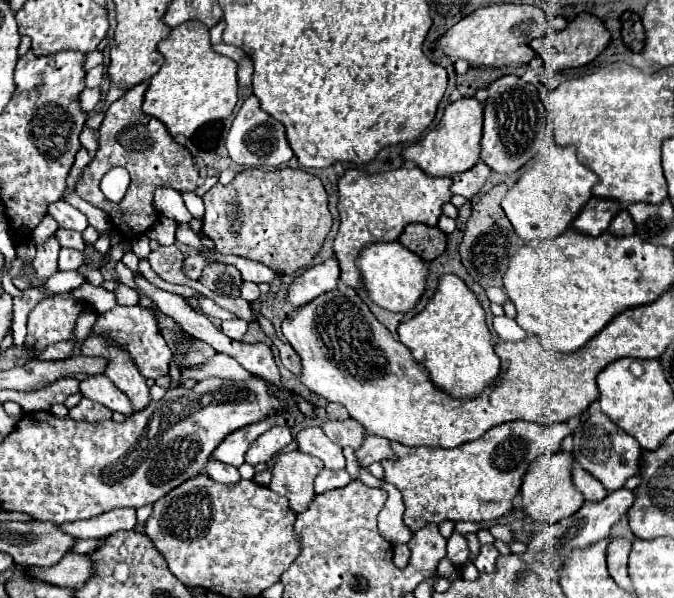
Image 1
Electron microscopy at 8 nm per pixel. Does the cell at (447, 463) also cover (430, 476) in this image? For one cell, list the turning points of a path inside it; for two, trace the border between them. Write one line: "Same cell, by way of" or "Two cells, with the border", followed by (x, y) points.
Same cell, by way of (438, 469)

